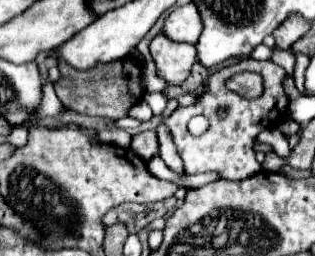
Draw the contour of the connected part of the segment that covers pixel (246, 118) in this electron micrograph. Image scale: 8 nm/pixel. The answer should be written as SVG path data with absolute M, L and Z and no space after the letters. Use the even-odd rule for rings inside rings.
M242 59L230 67L224 67L212 75L206 77L204 81L204 93L198 95L198 101L190 107L178 107L170 117L164 117L162 123L170 129L172 133L172 141L178 149L178 155L184 161L184 171L188 175L196 175L211 171L216 171L221 178L230 181L241 181L251 177L261 171L261 164L258 163L255 157L255 152L252 149L254 137L258 133L262 133L264 129L276 127L278 121L282 117L286 117L290 99L282 87L282 81L286 79L286 71L272 63L272 61L254 61L254 59ZM240 71L254 71L260 73L264 77L264 93L258 99L242 99L240 95L232 93L224 81L228 77L232 77L234 73ZM220 105L226 105L228 115L224 119L216 117L216 109ZM196 115L204 115L210 121L210 127L202 133L202 135L192 135L188 131L188 121Z

